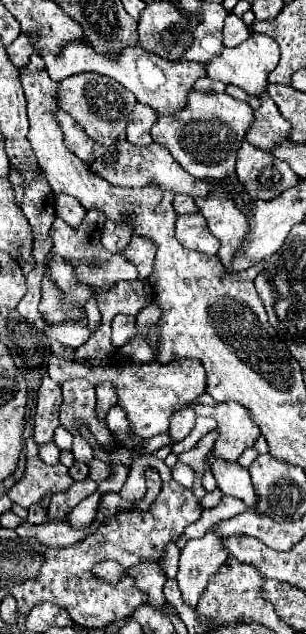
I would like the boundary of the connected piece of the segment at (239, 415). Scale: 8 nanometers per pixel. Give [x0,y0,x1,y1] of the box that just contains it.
[193,403,261,461]

